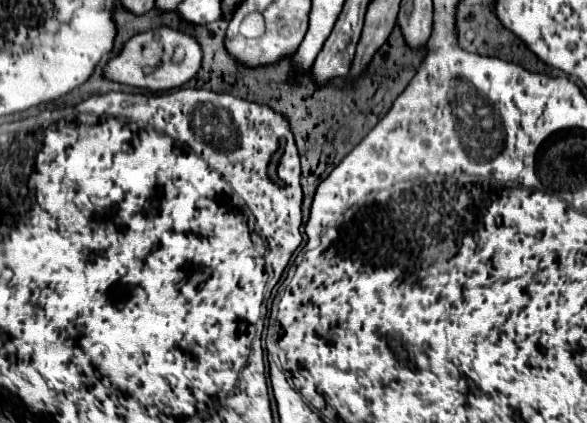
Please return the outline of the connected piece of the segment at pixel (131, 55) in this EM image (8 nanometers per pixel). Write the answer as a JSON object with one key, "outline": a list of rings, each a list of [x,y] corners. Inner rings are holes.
{"outline":[[[160,26],[160,28],[148,30],[148,32],[142,32],[130,38],[122,54],[110,60],[104,70],[106,70],[106,78],[110,80],[158,92],[158,90],[170,90],[170,88],[178,88],[186,84],[198,74],[200,68],[202,68],[202,46],[196,40],[196,36],[182,32],[178,28]],[[176,48],[184,50],[182,60],[174,60]]]}

